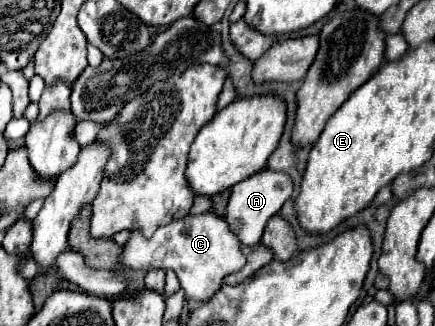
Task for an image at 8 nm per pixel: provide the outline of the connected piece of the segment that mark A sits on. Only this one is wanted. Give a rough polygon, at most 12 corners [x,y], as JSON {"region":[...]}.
{"region":[[260,170],[232,186],[228,222],[246,246],[292,196],[292,178]]}

